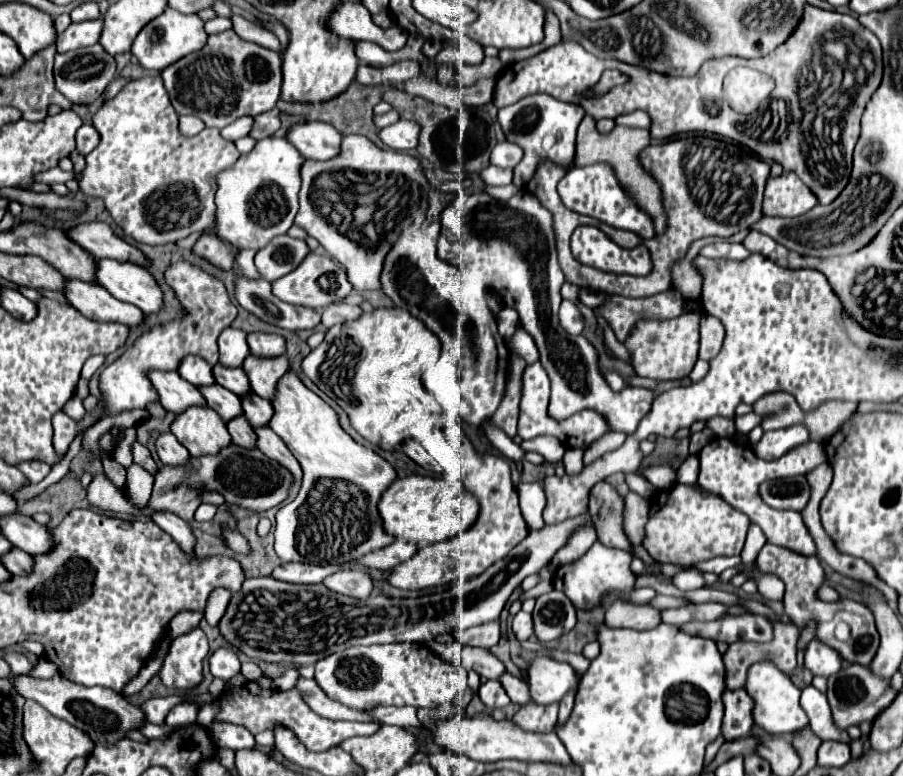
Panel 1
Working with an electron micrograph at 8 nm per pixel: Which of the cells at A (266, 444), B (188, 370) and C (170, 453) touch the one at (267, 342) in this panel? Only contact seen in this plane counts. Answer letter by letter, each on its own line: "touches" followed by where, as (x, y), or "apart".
A: apart
B: apart
C: apart

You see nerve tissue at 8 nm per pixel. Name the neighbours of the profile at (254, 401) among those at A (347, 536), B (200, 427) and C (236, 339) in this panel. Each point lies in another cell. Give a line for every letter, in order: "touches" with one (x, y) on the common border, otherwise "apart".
A: touches (273, 412)
B: apart
C: apart

